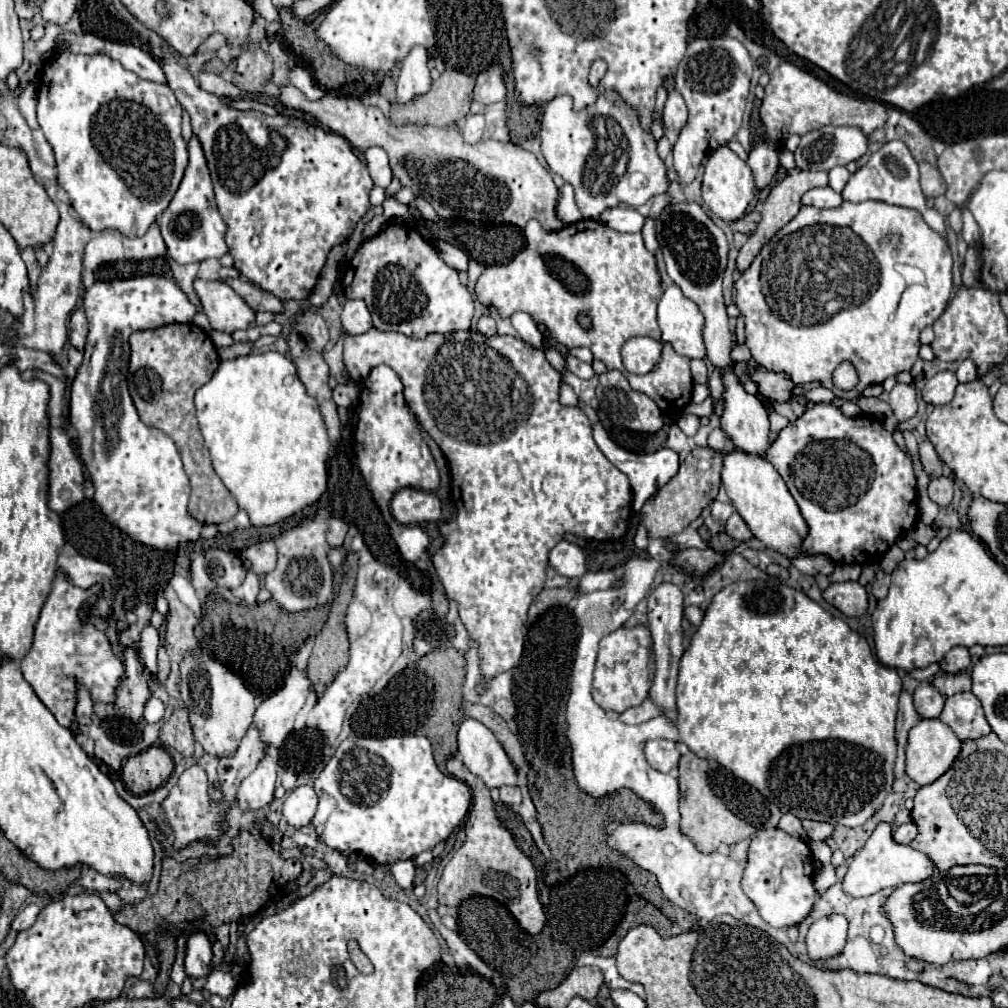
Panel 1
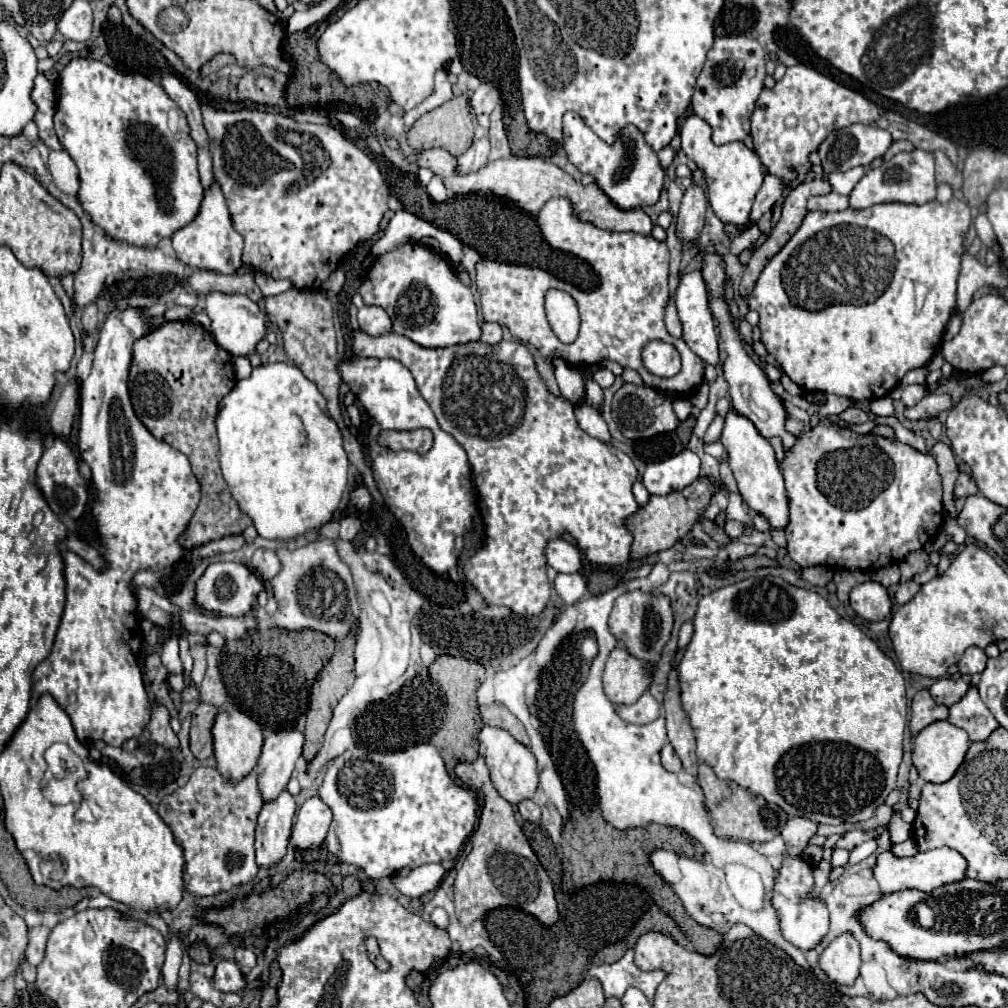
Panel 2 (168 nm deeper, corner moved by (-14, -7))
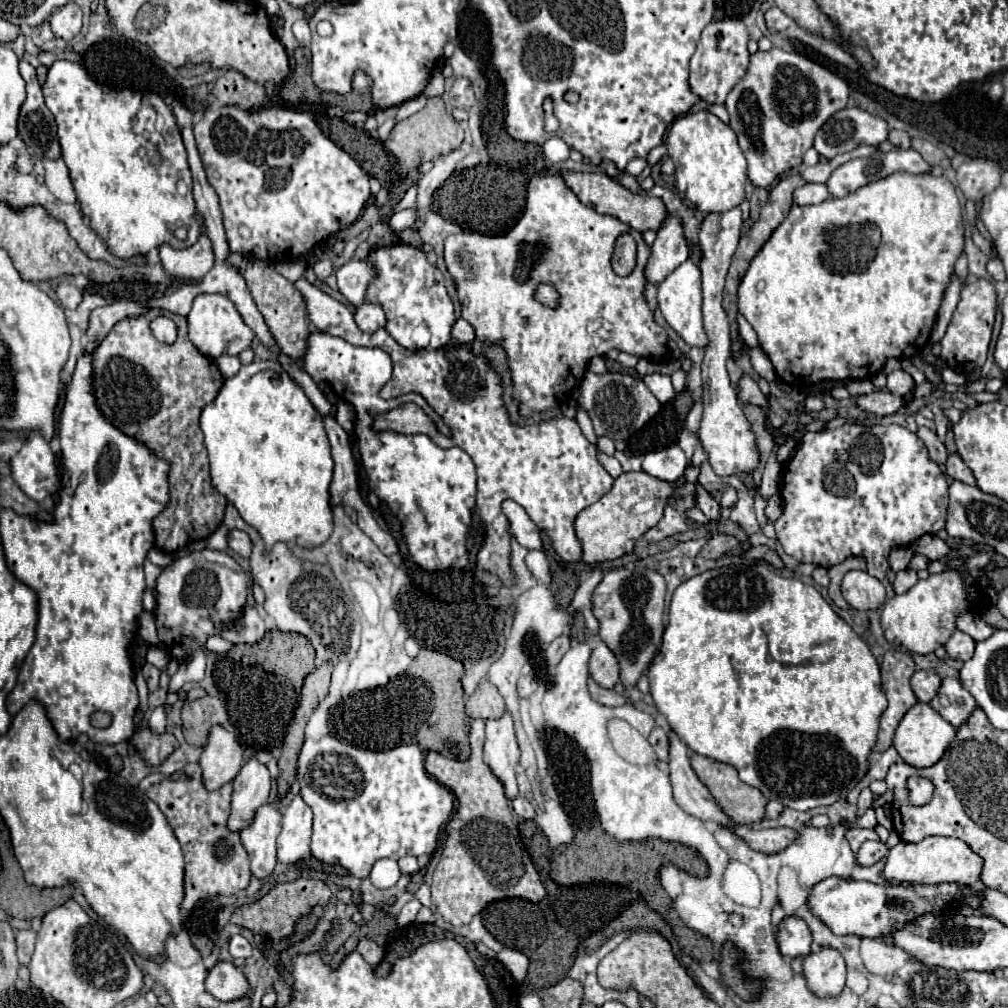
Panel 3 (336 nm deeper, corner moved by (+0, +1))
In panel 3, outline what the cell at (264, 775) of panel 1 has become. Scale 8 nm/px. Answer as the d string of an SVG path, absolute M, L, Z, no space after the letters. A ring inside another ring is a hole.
M264 804L254 812L254 820L240 832L250 856L250 870L256 878L266 878L276 866L276 836L282 828L278 804Z

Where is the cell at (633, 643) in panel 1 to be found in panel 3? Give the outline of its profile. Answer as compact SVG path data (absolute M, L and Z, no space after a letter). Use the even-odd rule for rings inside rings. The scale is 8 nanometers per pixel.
M596 640L592 648L588 670L590 670L590 676L604 688L614 688L620 682L618 660L602 640Z

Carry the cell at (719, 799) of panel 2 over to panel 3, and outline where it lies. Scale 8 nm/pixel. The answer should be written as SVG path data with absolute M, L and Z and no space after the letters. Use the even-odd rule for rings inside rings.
M692 754L690 762L692 762L692 768L694 768L696 776L700 778L700 782L710 790L710 794L714 796L714 800L718 802L718 806L724 810L724 814L732 822L748 826L748 824L760 822L764 818L764 808L766 808L768 800L756 788L750 788L748 784L742 784L738 780L738 772L734 772L734 768L730 768L728 764L722 764L722 762L698 756L698 754Z

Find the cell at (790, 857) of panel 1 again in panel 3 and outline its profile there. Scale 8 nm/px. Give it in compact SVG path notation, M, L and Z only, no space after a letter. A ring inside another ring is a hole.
M786 916L780 922L776 940L778 940L780 952L784 956L794 958L794 956L806 956L806 954L810 954L810 944L812 944L810 928L798 916Z

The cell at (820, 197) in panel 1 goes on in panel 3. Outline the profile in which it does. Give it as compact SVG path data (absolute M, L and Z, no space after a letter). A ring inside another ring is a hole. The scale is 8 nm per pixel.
M806 184L798 190L794 190L794 204L798 204L798 206L820 204L828 198L830 198L830 194L828 194L826 184Z

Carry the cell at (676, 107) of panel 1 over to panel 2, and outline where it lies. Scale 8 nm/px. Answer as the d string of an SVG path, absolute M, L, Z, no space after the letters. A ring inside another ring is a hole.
M696 114L686 118L686 122L680 130L680 136L682 136L682 150L686 152L688 158L692 158L696 162L696 166L702 170L702 174L706 178L708 202L710 202L714 214L722 222L730 222L736 226L746 224L754 196L760 190L760 184L764 180L762 164L760 164L760 158L756 156L756 152L746 148L744 142L732 142L732 144L716 146L712 142L710 124Z

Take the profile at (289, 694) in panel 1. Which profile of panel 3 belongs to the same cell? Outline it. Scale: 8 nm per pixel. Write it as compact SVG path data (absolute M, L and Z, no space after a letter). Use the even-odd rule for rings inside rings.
M250 758L232 784L234 794L228 828L242 830L254 818L254 808L266 804L270 798L270 772L260 760Z

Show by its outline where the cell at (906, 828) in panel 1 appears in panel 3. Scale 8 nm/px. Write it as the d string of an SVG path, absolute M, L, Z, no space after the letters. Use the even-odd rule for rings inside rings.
M868 840L858 850L858 864L872 866L872 864L884 860L886 854L888 854L888 846L884 842L880 842L880 840Z

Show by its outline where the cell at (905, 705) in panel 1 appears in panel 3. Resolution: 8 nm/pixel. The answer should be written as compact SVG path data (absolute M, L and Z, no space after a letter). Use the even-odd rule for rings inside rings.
M930 836L918 844L900 842L890 848L886 866L882 876L890 884L942 884L942 882L958 882L958 884L974 884L980 880L982 858L970 852L968 844L958 838L946 836Z

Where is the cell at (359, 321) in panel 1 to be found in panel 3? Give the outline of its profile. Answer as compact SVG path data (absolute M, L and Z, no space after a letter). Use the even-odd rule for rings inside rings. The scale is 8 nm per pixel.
M364 302L362 306L358 306L354 312L354 320L360 326L360 330L364 330L364 332L376 332L376 330L384 328L384 324L386 324L386 316L384 316L382 308L372 302Z

